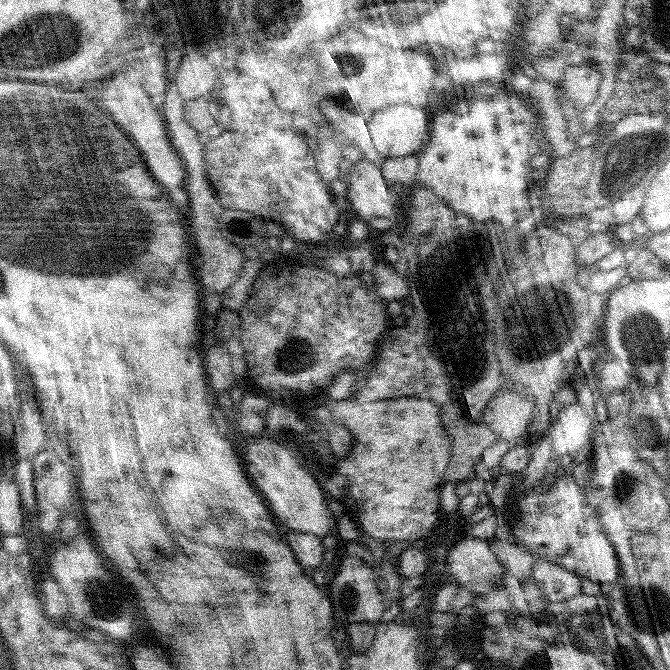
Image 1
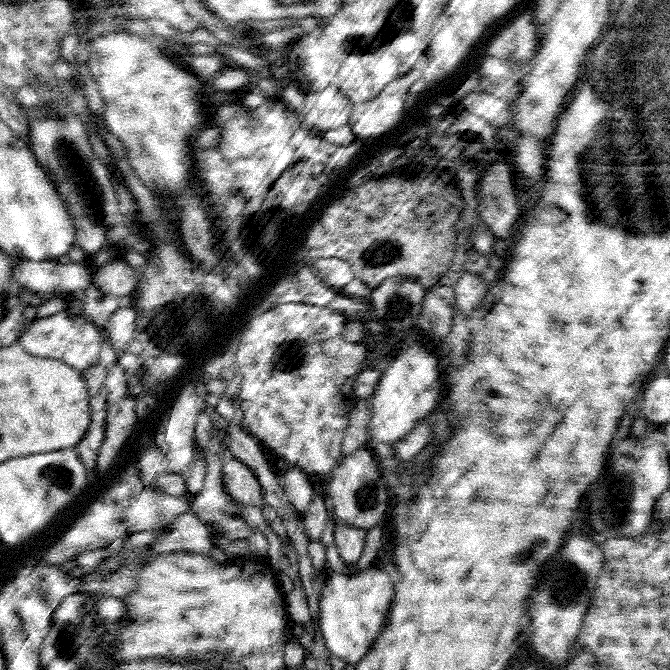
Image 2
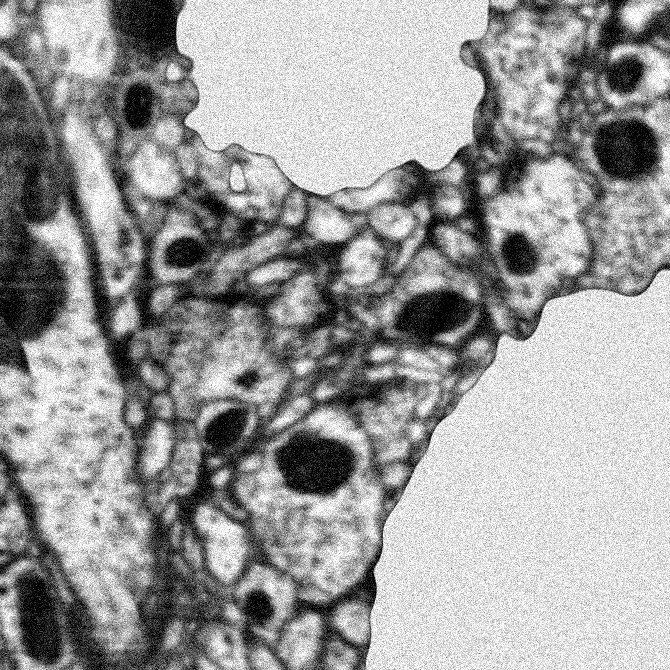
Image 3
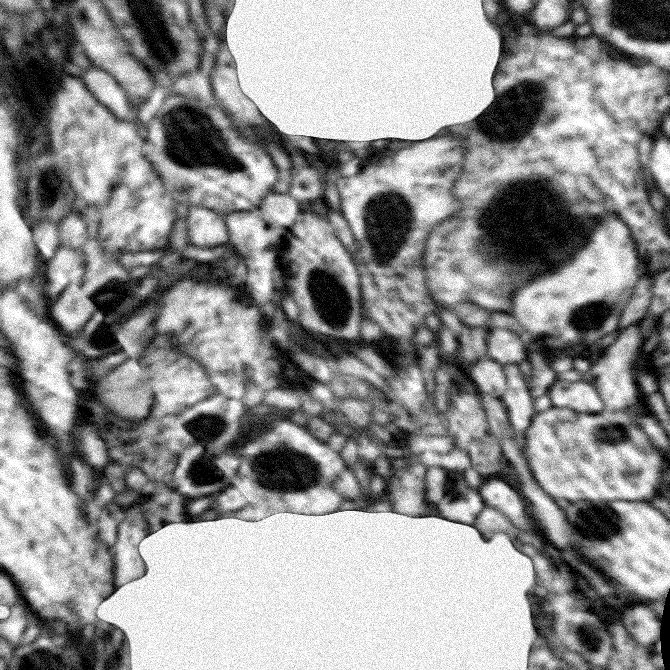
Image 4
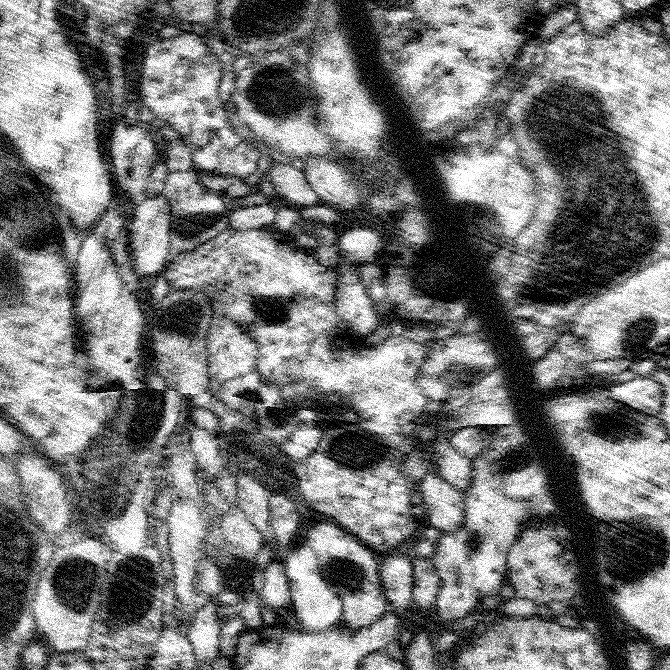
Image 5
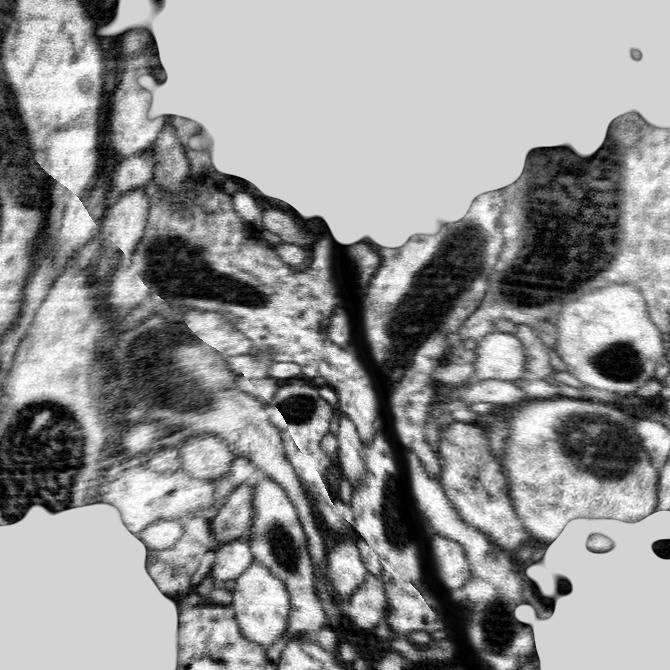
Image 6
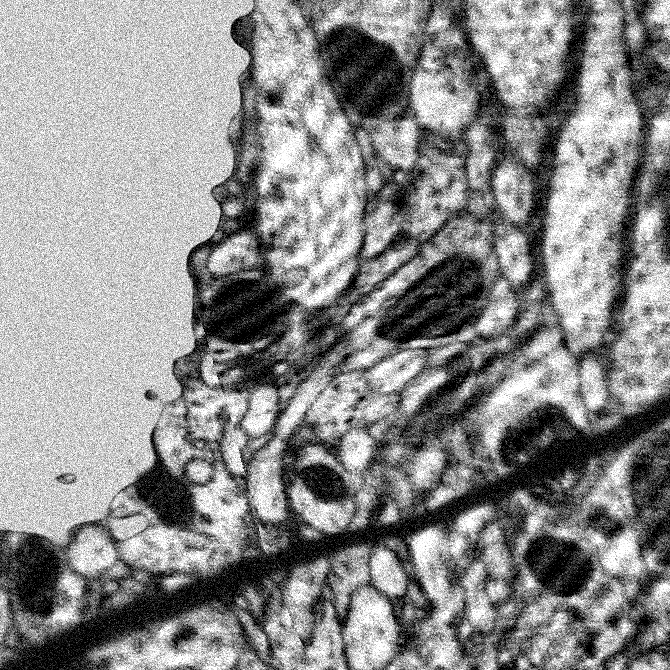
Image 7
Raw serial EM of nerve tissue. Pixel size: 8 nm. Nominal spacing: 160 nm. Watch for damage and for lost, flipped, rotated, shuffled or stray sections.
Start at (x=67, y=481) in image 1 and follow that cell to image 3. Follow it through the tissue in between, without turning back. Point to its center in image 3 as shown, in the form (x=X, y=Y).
(x=12, y=530)

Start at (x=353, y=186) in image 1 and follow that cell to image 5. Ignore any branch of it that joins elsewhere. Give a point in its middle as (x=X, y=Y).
(x=289, y=180)

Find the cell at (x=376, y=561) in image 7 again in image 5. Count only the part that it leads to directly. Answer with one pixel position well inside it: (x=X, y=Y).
(x=276, y=591)

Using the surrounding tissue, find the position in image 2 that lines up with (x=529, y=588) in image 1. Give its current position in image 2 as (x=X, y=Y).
(x=172, y=577)

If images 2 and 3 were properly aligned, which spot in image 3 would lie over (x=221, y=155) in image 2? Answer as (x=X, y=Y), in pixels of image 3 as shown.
(x=495, y=256)

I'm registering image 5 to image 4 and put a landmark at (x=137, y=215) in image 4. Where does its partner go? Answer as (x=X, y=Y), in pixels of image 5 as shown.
(x=226, y=149)

